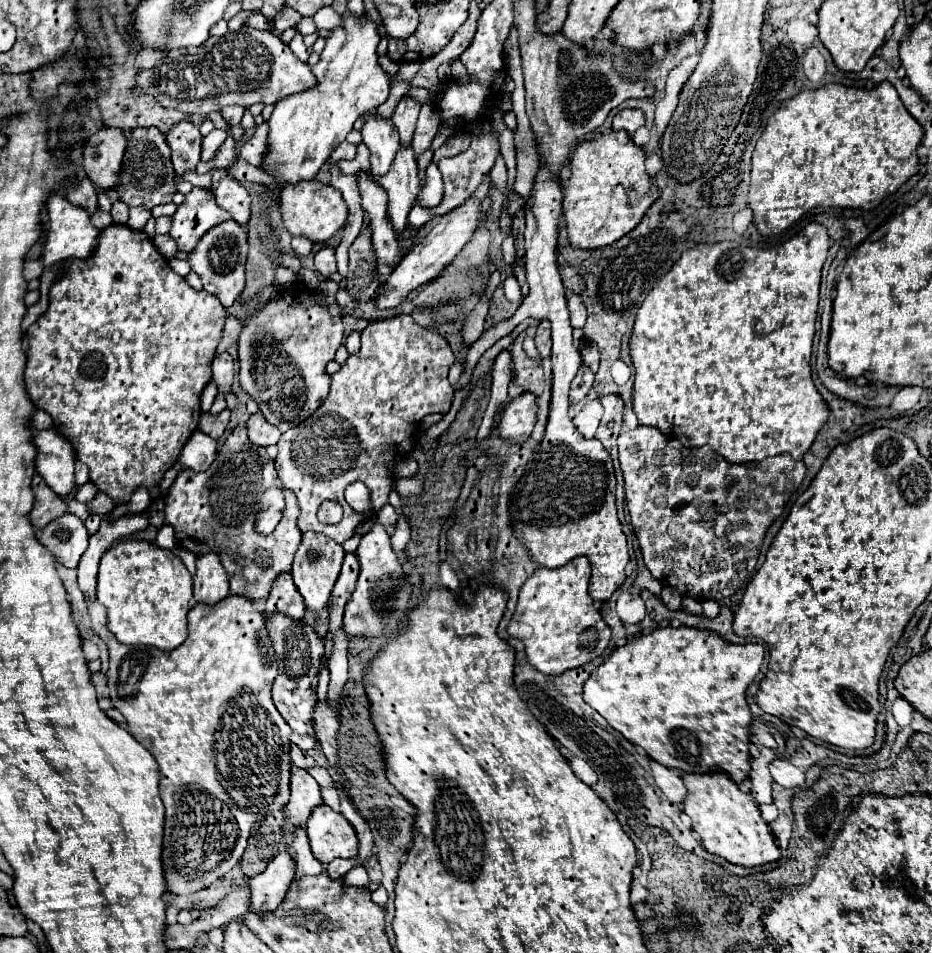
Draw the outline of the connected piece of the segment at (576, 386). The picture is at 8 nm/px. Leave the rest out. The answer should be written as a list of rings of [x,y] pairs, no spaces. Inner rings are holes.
[[[581,364],[581,368],[579,368],[577,376],[575,376],[575,378],[573,378],[573,382],[571,382],[569,402],[571,402],[571,404],[579,404],[579,402],[587,396],[587,392],[591,390],[593,380],[595,380],[595,374],[593,374],[585,364]]]

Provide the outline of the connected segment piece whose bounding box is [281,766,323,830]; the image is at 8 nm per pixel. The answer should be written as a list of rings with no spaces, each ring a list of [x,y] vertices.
[[[293,766],[291,768],[291,798],[287,806],[281,810],[283,828],[295,830],[299,826],[305,826],[311,810],[319,804],[323,804],[323,798],[321,798],[321,786],[317,784],[317,780],[309,776],[307,770]]]

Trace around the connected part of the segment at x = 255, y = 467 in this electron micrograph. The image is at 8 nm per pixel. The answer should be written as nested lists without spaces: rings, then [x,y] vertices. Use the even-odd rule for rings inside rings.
[[[239,424],[217,452],[213,464],[205,472],[183,468],[165,498],[165,522],[175,528],[177,544],[197,556],[209,550],[219,552],[229,574],[231,594],[249,596],[251,600],[267,598],[277,576],[291,572],[291,562],[301,542],[301,532],[297,528],[299,506],[291,494],[285,498],[285,518],[281,518],[277,528],[271,534],[259,534],[255,530],[259,514],[257,496],[271,486],[281,486],[273,460],[267,456],[265,448],[249,442],[245,424]]]

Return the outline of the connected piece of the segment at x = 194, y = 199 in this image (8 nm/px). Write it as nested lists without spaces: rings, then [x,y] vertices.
[[[193,188],[173,214],[169,234],[175,238],[179,250],[191,252],[191,248],[195,248],[195,240],[199,240],[199,236],[203,236],[207,228],[227,218],[229,214],[215,202],[211,190]]]

